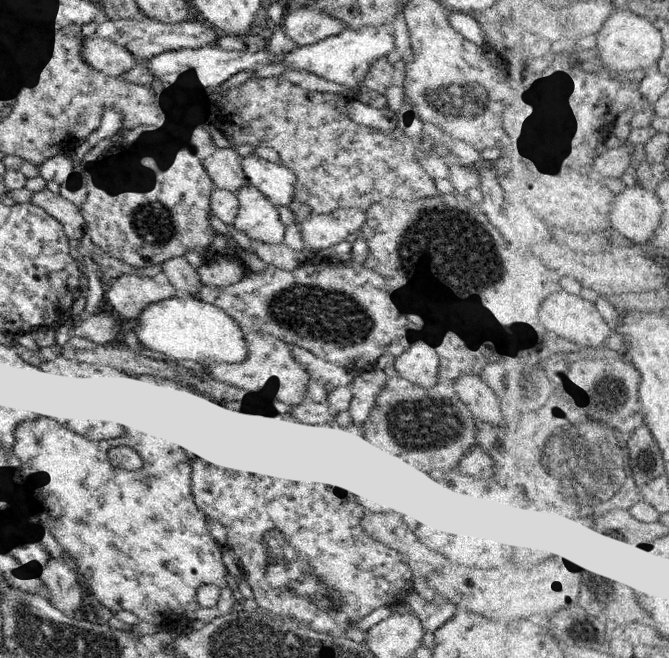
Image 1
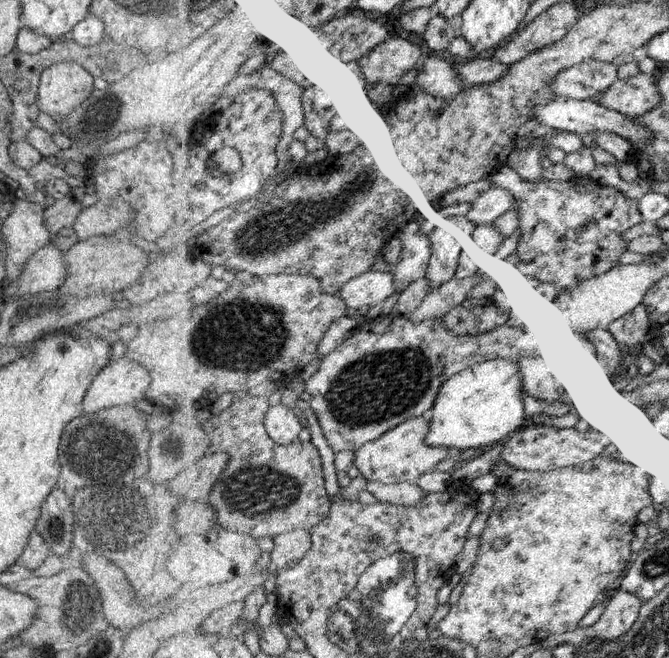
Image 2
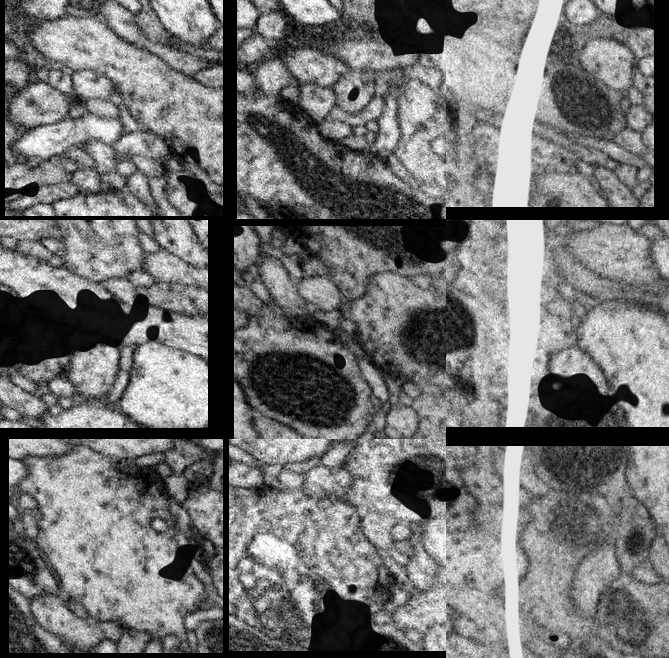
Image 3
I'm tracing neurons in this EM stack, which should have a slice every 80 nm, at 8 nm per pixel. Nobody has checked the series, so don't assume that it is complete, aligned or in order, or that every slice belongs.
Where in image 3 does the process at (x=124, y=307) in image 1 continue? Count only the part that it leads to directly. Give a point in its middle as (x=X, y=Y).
(x=93, y=370)

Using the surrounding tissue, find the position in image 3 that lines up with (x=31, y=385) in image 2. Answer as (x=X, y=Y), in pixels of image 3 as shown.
(x=658, y=365)

